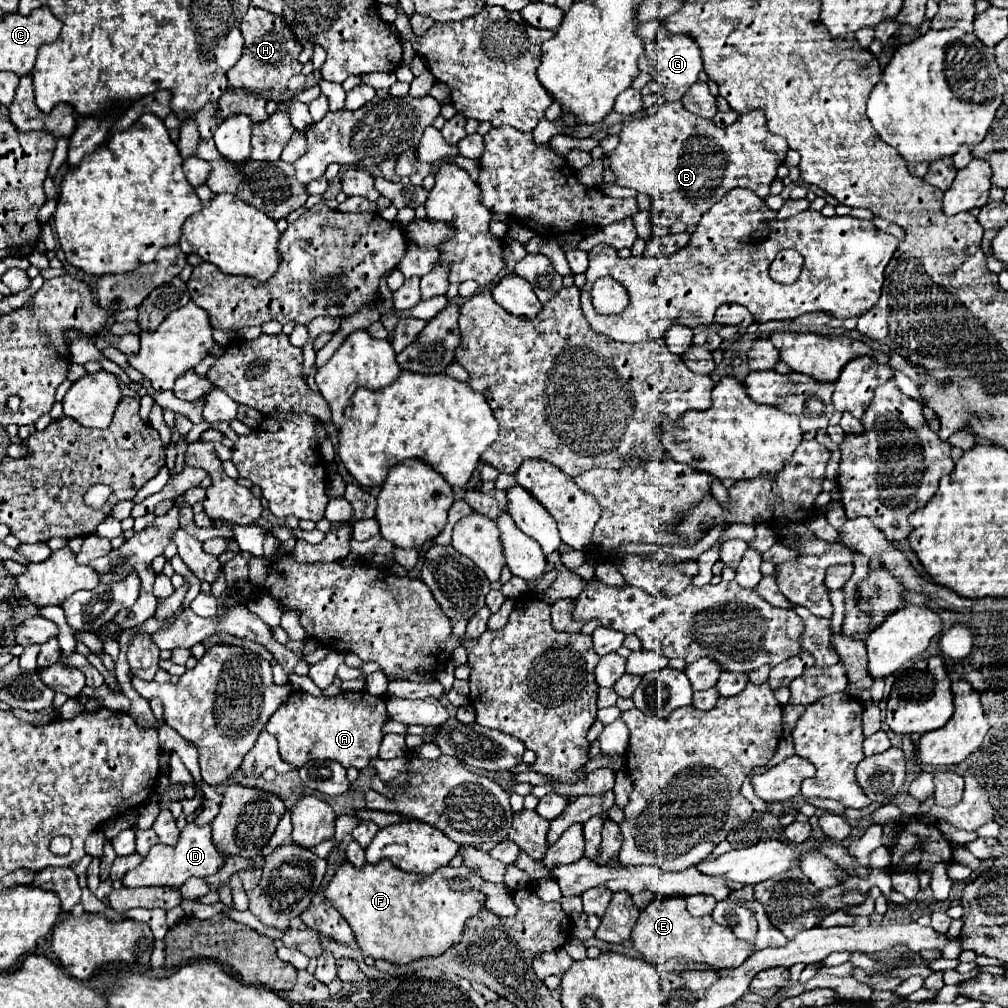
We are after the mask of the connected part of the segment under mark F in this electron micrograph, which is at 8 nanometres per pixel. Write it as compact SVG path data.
M387 859L375 865L367 863L361 869L353 867L349 861L343 861L327 883L327 887L323 889L323 893L331 901L331 905L341 913L341 917L351 925L355 941L365 955L401 965L421 957L441 955L447 947L451 947L451 943L457 943L459 935L463 933L465 921L477 915L483 907L483 883L483 879L479 879L473 871L467 871L465 867L441 867L433 875L417 875L397 869Z

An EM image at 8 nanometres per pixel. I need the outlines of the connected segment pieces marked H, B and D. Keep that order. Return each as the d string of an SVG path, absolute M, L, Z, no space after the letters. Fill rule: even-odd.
M249 7L241 21L241 35L245 39L243 47L243 57L237 61L233 69L227 71L229 85L235 89L245 89L245 91L287 91L287 83L293 75L299 75L303 65L299 63L299 53L301 53L301 43L297 41L293 29L279 19L279 15L269 13L259 7Z
M681 101L663 103L655 115L625 121L619 133L619 145L607 157L617 185L631 187L637 193L647 193L651 197L651 221L655 225L671 227L677 221L697 225L701 215L733 187L751 189L761 199L769 195L769 185L775 179L777 167L783 163L789 147L783 137L769 133L765 123L764 113L756 109L739 115L739 119L729 127L719 127L709 119L689 113Z
M187 823L185 825L185 829L181 831L181 835L179 835L179 841L177 841L177 845L163 845L163 843L157 843L157 845L153 845L151 847L151 851L149 851L149 855L143 859L143 863L139 865L139 867L135 867L135 869L131 869L125 877L123 877L123 885L127 885L127 887L151 887L151 885L169 885L169 887L181 887L189 877L207 877L207 875L213 875L213 873L217 873L221 867L223 867L223 863L225 863L225 853L221 853L219 851L219 847L213 843L213 839L211 839L211 827L209 825L203 825L203 827L199 827L197 823Z

